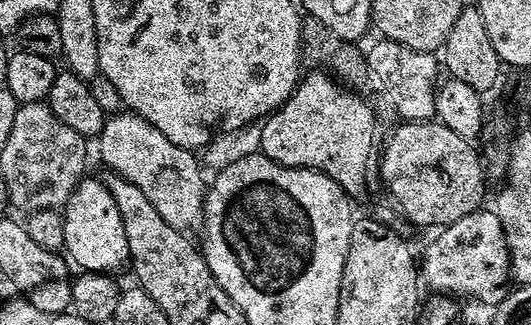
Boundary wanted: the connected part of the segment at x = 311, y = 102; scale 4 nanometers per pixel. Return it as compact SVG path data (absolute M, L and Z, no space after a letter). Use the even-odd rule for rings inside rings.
M322 69L312 70L299 80L299 86L284 101L278 111L272 111L262 120L259 131L258 150L273 161L286 167L307 167L310 171L322 171L349 197L356 197L367 187L367 162L375 147L375 115L371 107L362 99L362 94L348 89Z

